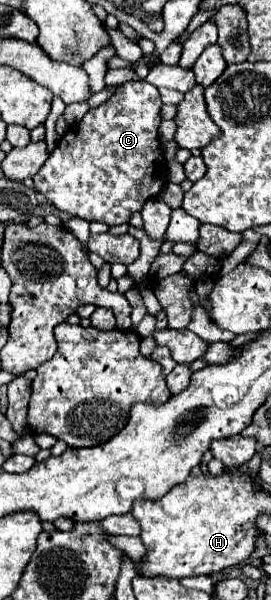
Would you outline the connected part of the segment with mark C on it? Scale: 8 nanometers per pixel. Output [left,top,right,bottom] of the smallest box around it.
[34,80,166,226]

